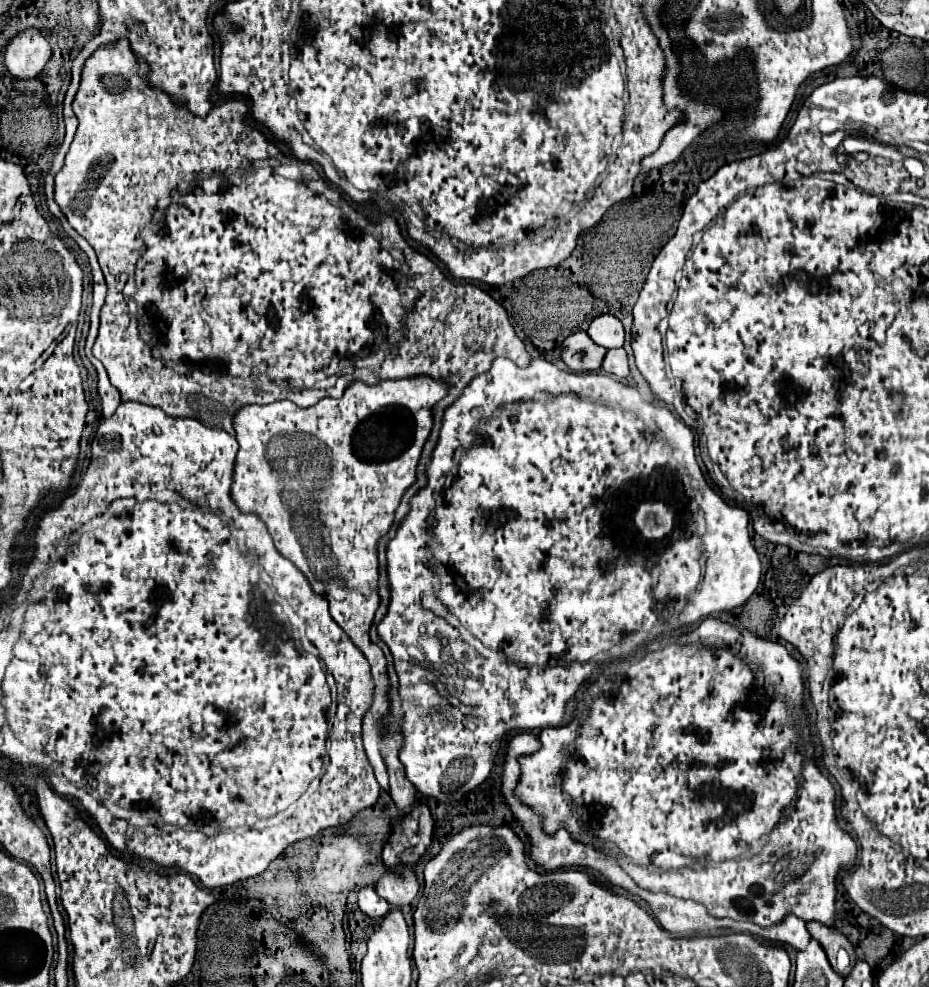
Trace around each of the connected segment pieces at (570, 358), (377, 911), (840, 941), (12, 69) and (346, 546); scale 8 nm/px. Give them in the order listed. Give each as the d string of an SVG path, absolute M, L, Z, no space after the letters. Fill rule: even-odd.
M578 330L566 338L562 360L574 372L592 372L600 368L604 354L606 348L594 344L584 330Z
M372 886L360 888L360 892L358 892L358 906L360 906L360 910L362 910L364 914L368 914L368 916L372 916L372 918L382 918L382 916L386 916L388 910L390 910L390 904L388 904L386 900L382 900L382 898L374 892Z
M808 922L806 928L808 928L810 936L816 938L822 944L822 948L824 948L824 952L826 952L832 966L836 966L836 952L838 952L840 946L844 946L846 950L852 948L848 938L836 928L826 928L824 924L818 924L818 922Z
M26 30L18 34L6 46L4 64L8 72L18 80L30 80L40 74L44 64L50 60L50 46L40 30Z
M428 376L382 380L374 386L356 380L346 388L344 396L338 400L322 398L318 404L310 408L298 408L288 400L272 402L268 406L252 404L244 406L234 416L234 430L240 450L234 466L232 500L240 506L242 512L254 512L262 516L268 532L274 538L278 552L290 562L294 562L294 566L298 566L298 570L310 580L316 592L326 596L326 600L330 602L332 618L370 662L374 680L374 698L362 722L362 736L370 766L374 768L378 784L384 790L388 790L388 774L378 750L378 732L380 732L378 718L388 712L386 658L384 652L368 638L368 628L380 604L376 588L376 578L378 578L376 542L380 536L388 532L404 490L416 480L416 464L432 428L430 410L444 396L446 396L446 384L432 380ZM340 566L342 570L348 570L348 574L360 574L364 578L328 578L334 576L332 572L340 570Z

